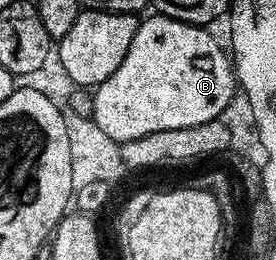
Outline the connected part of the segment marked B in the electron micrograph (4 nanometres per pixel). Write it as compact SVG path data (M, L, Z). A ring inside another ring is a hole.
M152 16L147 18L146 21L142 20L138 24L135 31L135 39L131 39L131 47L127 51L123 63L119 63L119 68L115 70L115 75L111 75L111 79L107 79L102 85L96 86L92 90L93 111L91 116L93 122L101 128L103 135L107 135L111 140L118 143L124 143L131 139L139 139L143 135L151 135L155 131L171 131L179 127L195 127L199 123L218 120L224 114L225 109L229 106L231 99L239 89L237 75L233 68L230 54L209 34L208 28L200 25L189 25L186 21L176 21L174 17Z

